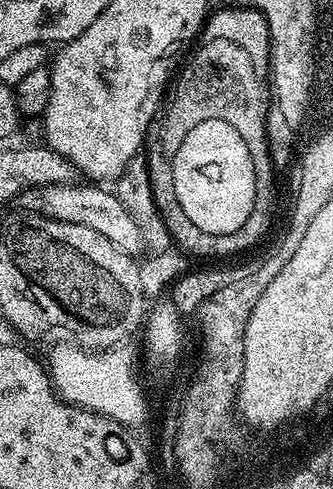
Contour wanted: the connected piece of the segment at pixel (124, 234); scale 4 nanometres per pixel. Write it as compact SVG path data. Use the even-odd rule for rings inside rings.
M75 182L53 183L50 187L32 187L28 191L21 191L18 196L19 210L24 213L41 215L54 221L63 223L81 223L86 229L94 229L94 233L102 233L122 253L136 257L138 249L146 245L144 231L134 221L134 217L118 201L118 197L111 190L103 191L100 185L84 185L88 187L76 187Z

